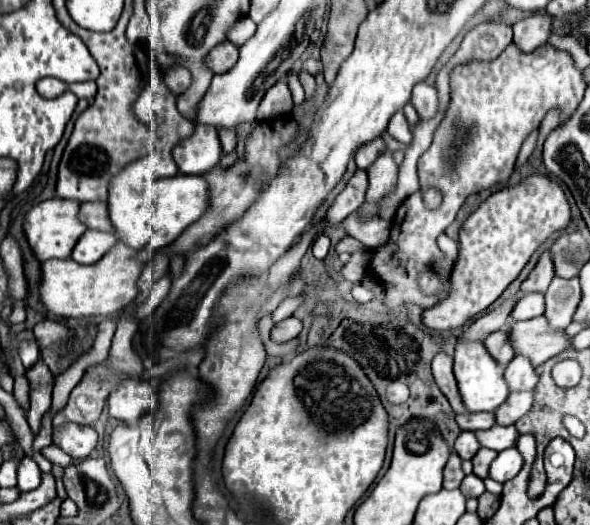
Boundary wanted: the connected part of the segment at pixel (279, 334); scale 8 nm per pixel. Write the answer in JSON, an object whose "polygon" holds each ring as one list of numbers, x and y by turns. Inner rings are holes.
{"polygon":[[288,317,288,319,274,325,274,329,270,333,270,339,274,343,286,343,286,341,298,337,300,331,302,331,302,321,296,319,296,317]]}

